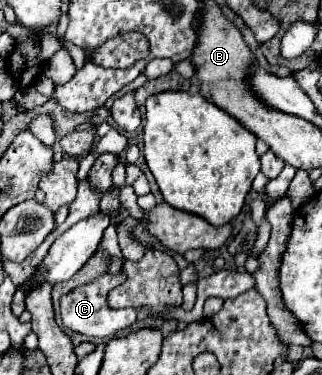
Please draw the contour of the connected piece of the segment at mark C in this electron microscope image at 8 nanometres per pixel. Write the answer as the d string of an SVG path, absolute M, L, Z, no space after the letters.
M104 272L94 282L86 284L86 286L80 286L80 288L74 288L66 296L62 296L62 300L60 300L60 314L62 314L64 326L74 330L74 332L92 336L92 338L104 338L104 336L114 336L116 330L122 330L122 328L128 328L130 324L134 324L136 322L136 312L134 310L132 312L130 310L114 310L114 308L110 308L106 304L108 292L112 288L116 288L118 284L122 284L124 278L126 278L124 272L120 272L120 274Z

